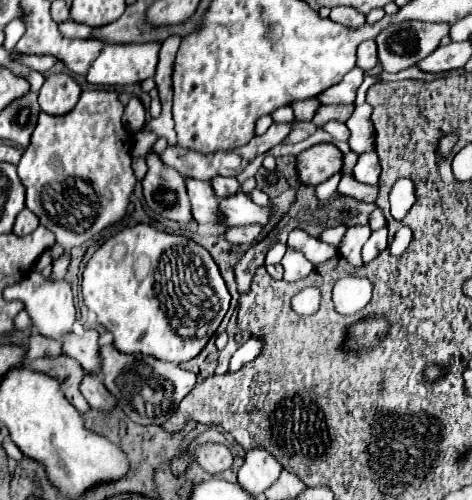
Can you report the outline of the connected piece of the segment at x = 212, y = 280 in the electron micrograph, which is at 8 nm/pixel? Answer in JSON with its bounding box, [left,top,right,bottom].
[82,224,230,364]

